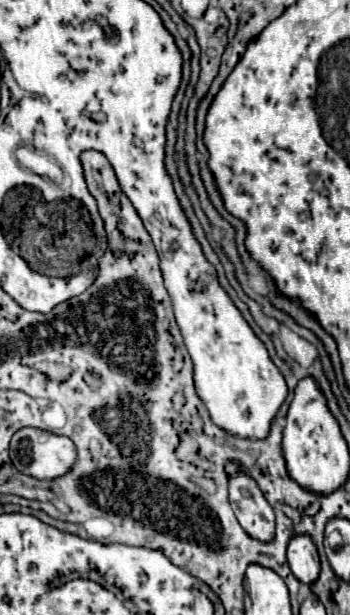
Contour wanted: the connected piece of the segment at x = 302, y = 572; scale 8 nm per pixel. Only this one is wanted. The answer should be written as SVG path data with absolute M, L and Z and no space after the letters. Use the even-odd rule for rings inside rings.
M292 535L292 539L288 541L288 563L292 573L302 583L316 581L320 573L320 561L310 535Z

